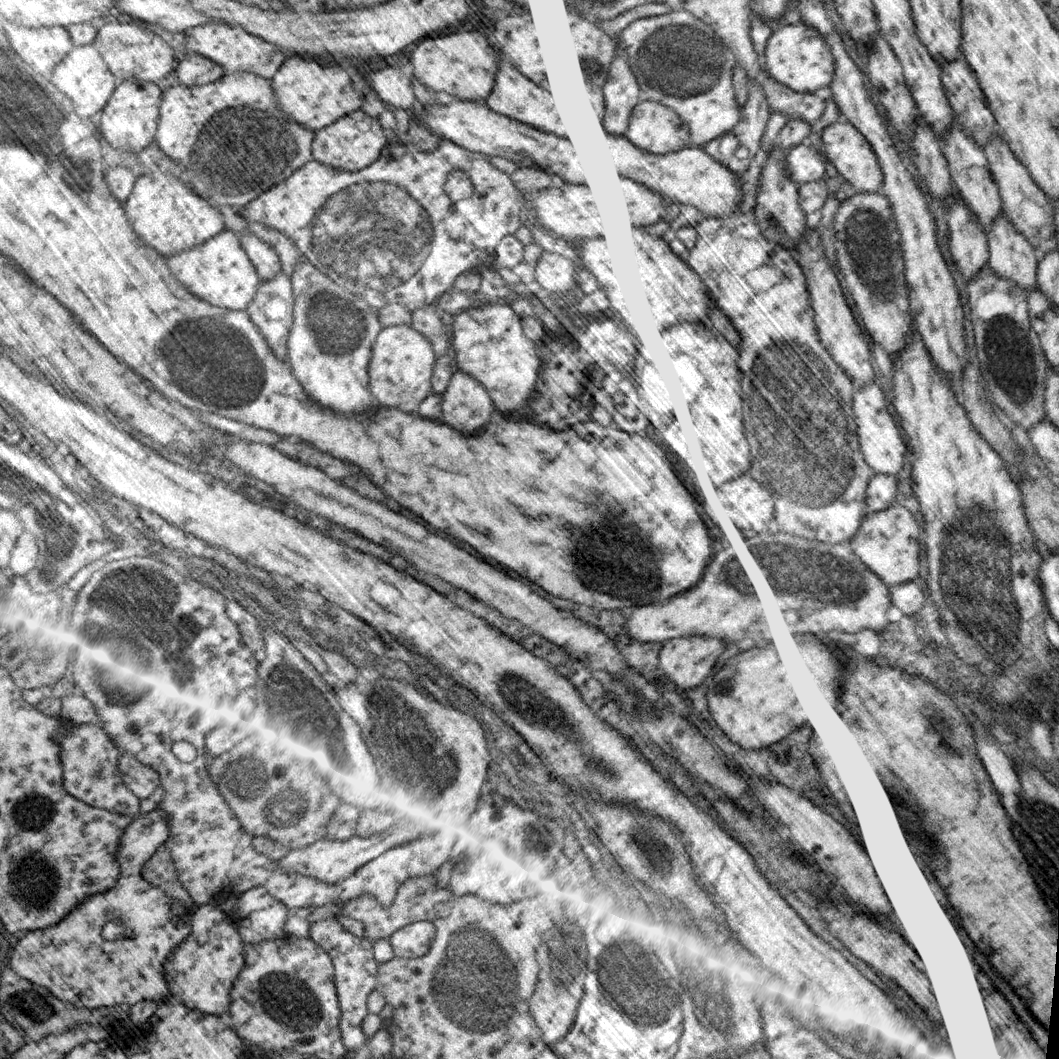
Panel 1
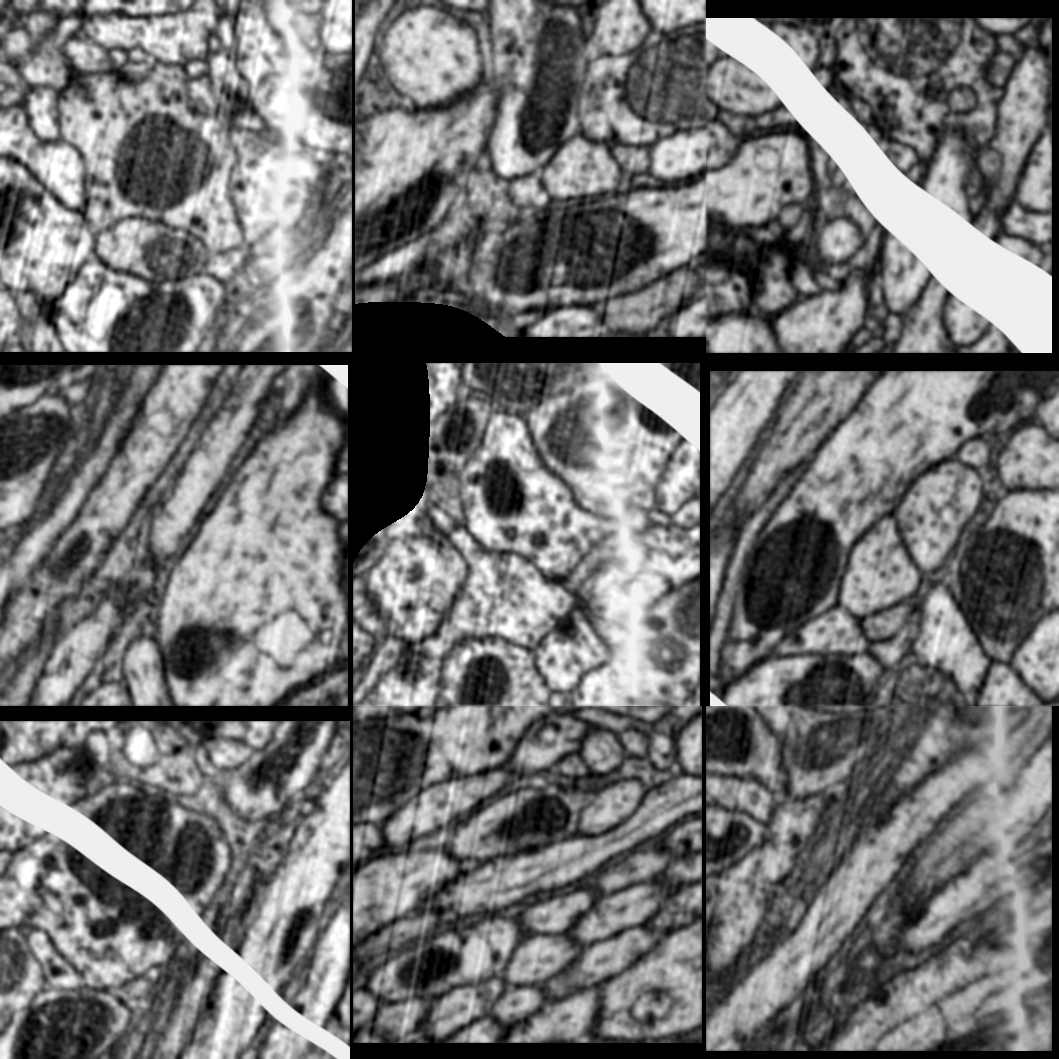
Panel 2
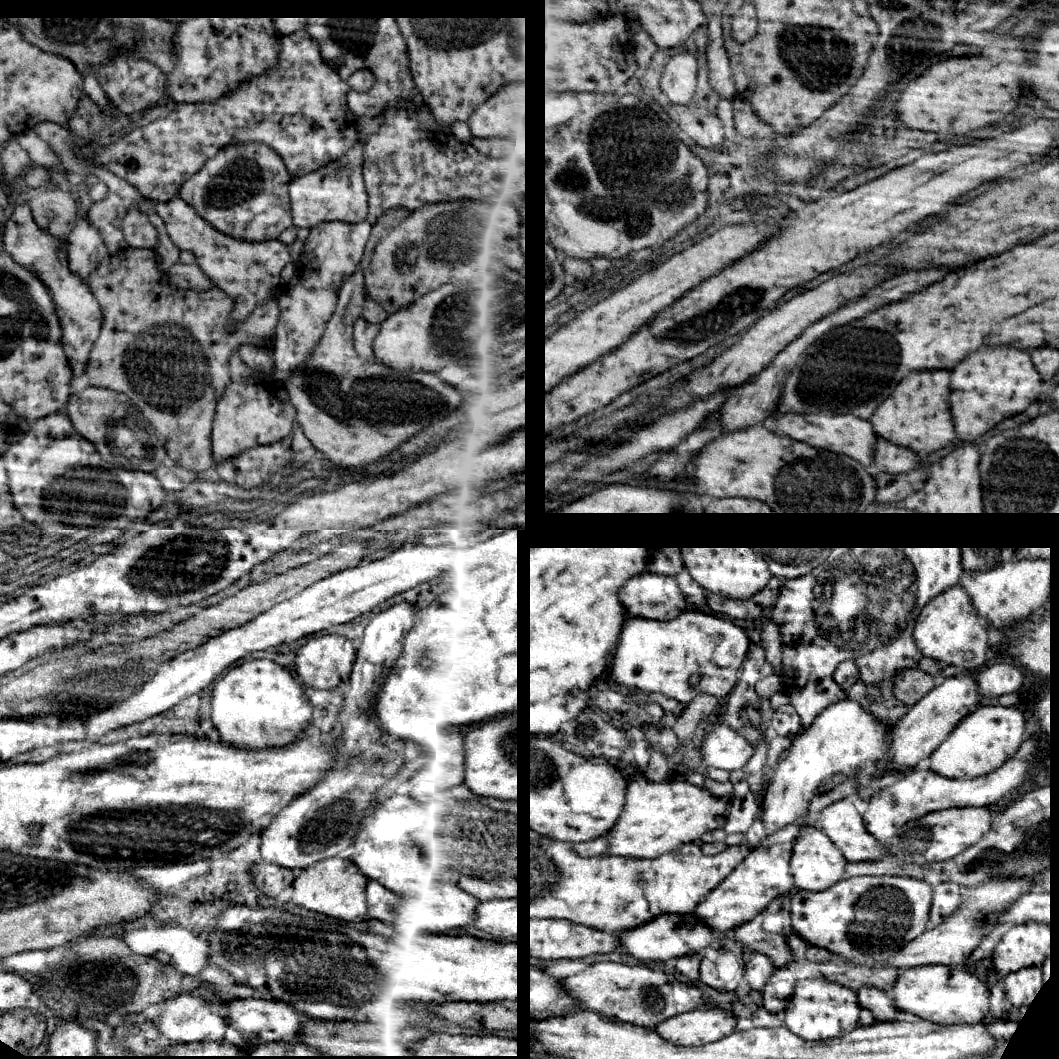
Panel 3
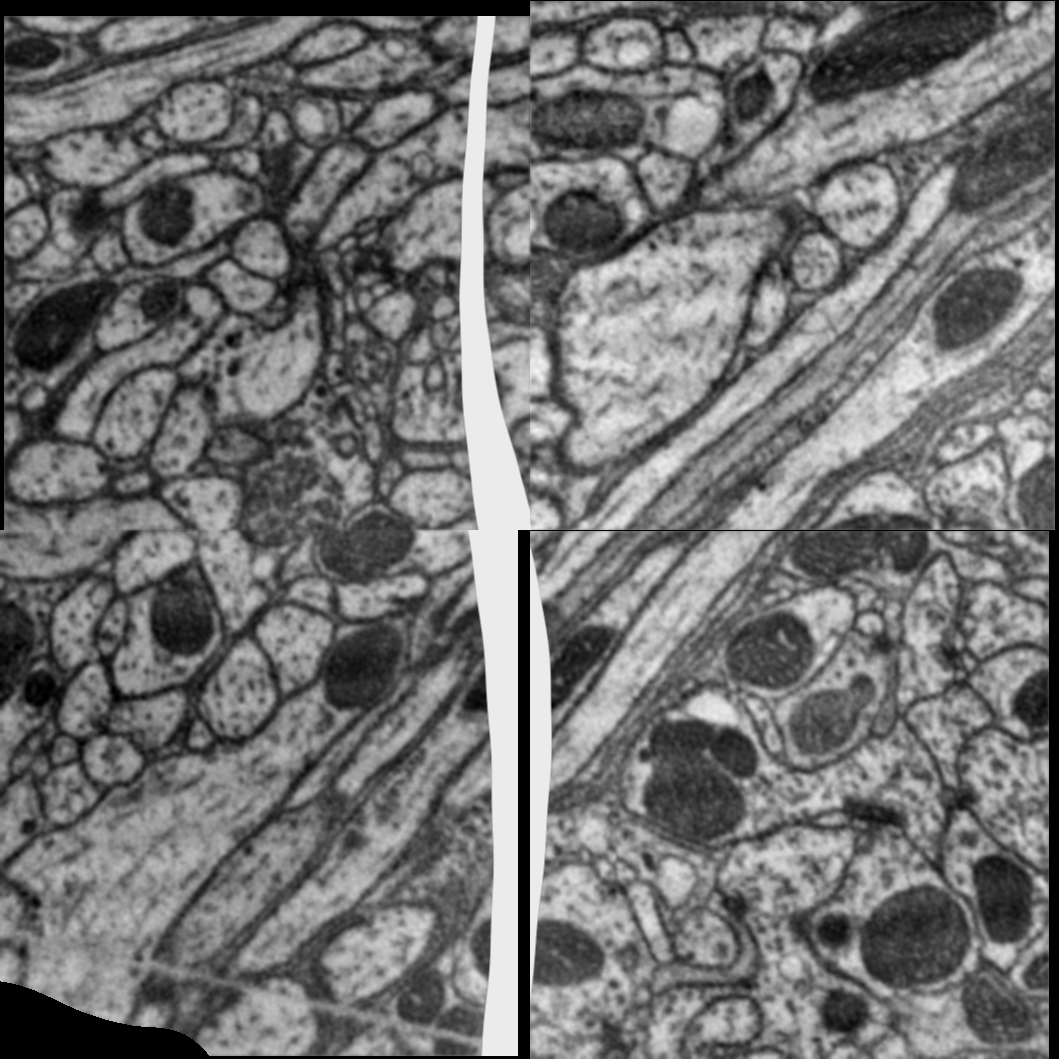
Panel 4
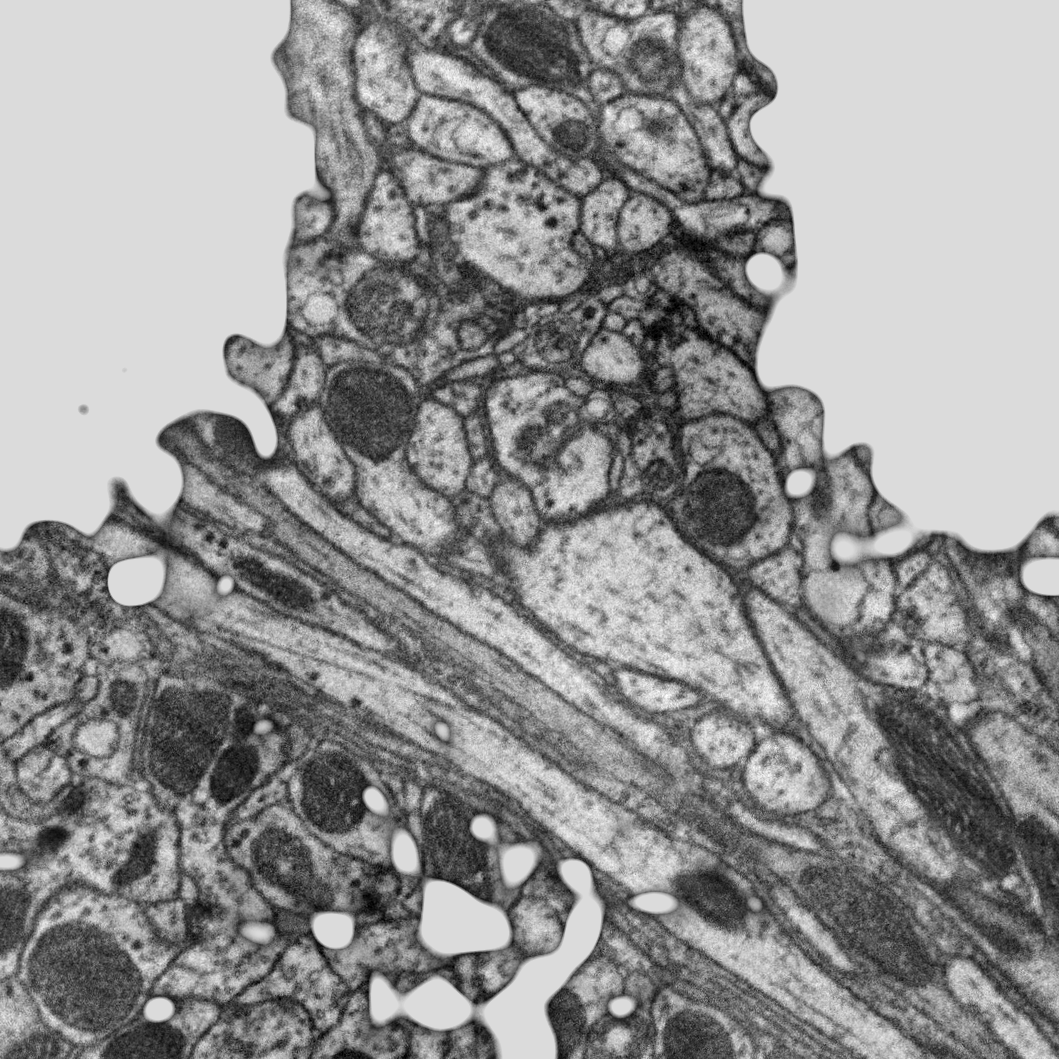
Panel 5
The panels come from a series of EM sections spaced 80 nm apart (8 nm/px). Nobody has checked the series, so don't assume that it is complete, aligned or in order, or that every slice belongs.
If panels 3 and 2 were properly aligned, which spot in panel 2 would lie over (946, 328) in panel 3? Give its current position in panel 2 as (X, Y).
(864, 481)

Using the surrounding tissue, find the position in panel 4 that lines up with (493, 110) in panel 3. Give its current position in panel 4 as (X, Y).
(838, 852)

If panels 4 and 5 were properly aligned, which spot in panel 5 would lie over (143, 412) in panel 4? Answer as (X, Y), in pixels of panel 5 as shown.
(460, 142)

